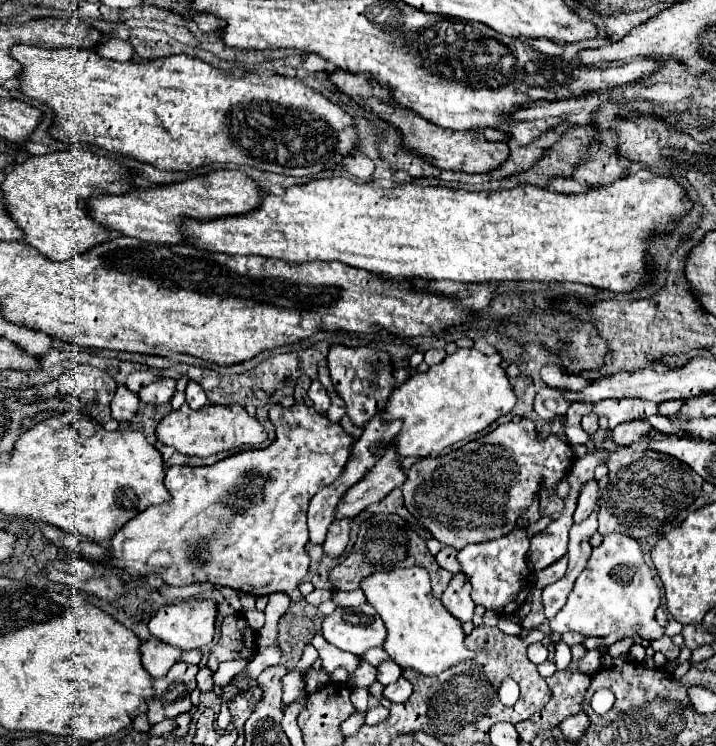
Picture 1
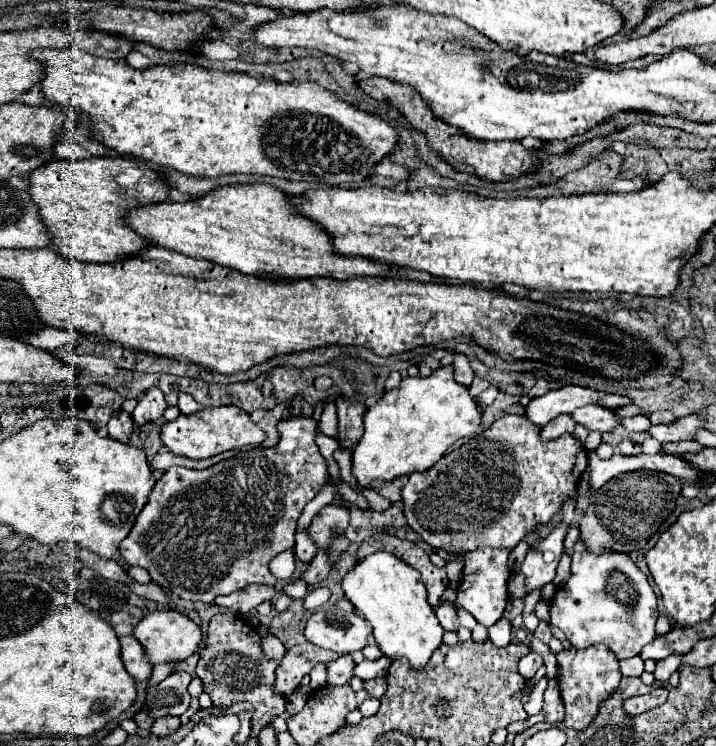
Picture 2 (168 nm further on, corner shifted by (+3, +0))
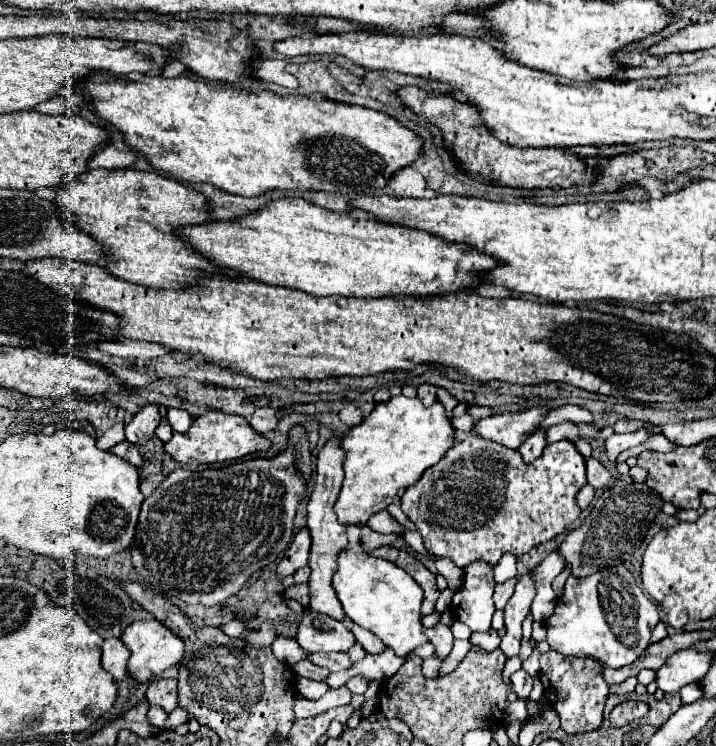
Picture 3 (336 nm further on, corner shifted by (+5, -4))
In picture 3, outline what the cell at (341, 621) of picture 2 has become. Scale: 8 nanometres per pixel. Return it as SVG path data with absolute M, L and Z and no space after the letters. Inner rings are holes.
M313 612L303 616L295 638L307 652L347 652L357 642L343 622Z

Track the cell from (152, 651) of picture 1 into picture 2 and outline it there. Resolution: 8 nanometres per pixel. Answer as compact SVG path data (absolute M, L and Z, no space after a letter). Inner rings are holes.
M121 636L119 644L125 670L135 680L149 680L153 666L147 662L147 658L143 658L143 646L139 646L139 642L135 642L133 636Z

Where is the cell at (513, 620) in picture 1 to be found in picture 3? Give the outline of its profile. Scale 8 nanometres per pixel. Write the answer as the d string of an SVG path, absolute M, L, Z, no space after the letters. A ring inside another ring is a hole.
M489 630L489 632L473 632L471 634L471 644L479 646L483 650L495 650L501 644L501 636L497 634L497 630Z

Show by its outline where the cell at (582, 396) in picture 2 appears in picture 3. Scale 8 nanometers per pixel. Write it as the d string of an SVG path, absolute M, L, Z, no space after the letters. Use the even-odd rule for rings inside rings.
M531 406L521 412L493 414L475 422L475 432L487 440L495 440L509 448L519 448L533 430L547 418L549 406Z

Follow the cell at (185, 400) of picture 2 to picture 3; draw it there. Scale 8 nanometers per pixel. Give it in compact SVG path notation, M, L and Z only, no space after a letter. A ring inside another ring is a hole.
M169 408L167 418L175 432L187 432L187 428L191 426L191 414L183 408Z

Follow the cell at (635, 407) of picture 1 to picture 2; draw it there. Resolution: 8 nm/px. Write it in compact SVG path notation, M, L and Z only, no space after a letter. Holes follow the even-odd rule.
M587 404L587 406L581 406L579 410L573 410L571 418L575 420L575 424L587 428L589 432L593 432L593 430L609 432L609 430L617 428L621 422L619 418L613 416L613 412L609 408L593 406L593 404Z

